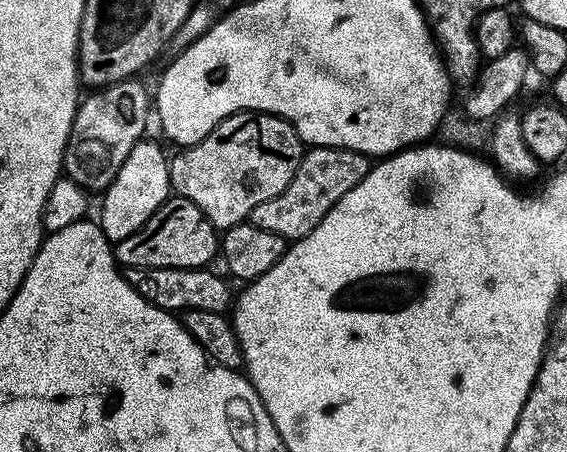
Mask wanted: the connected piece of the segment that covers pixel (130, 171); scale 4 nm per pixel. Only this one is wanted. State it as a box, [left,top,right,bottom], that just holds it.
[98,139,172,230]

